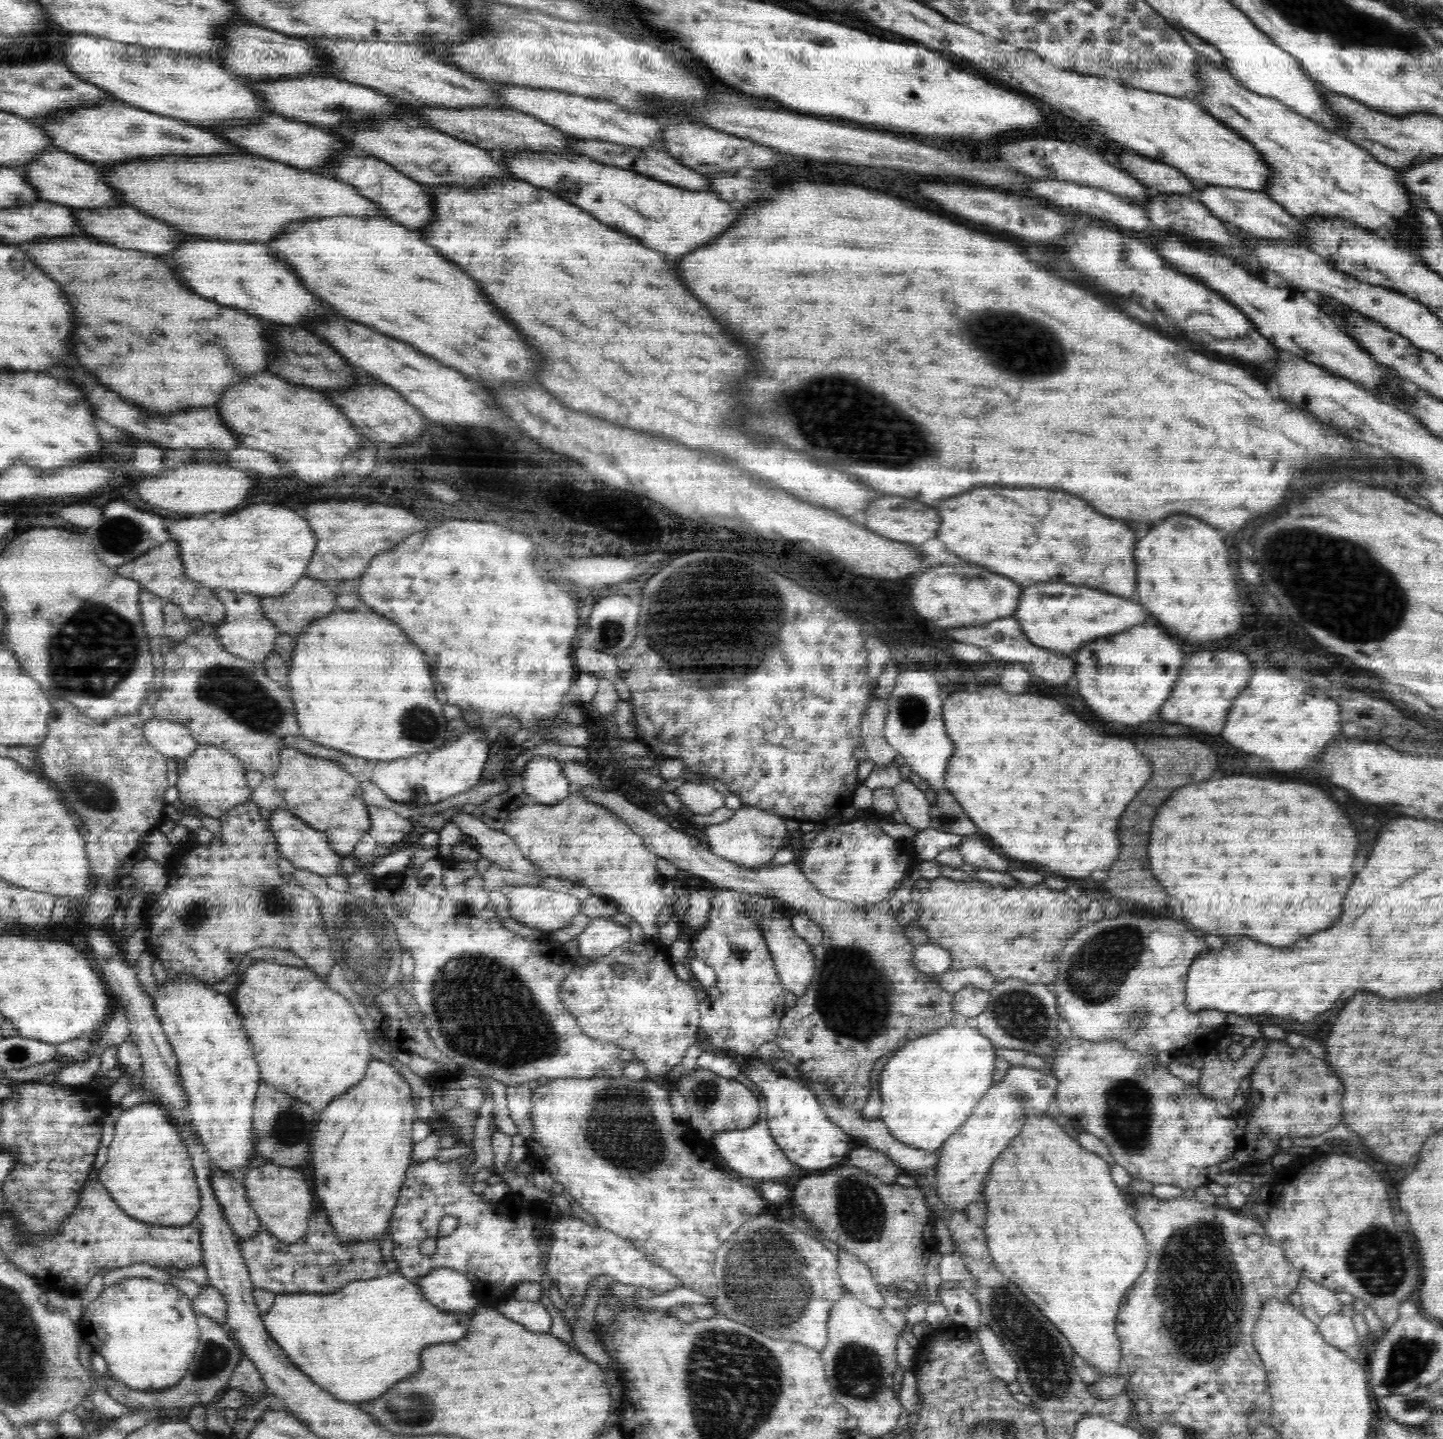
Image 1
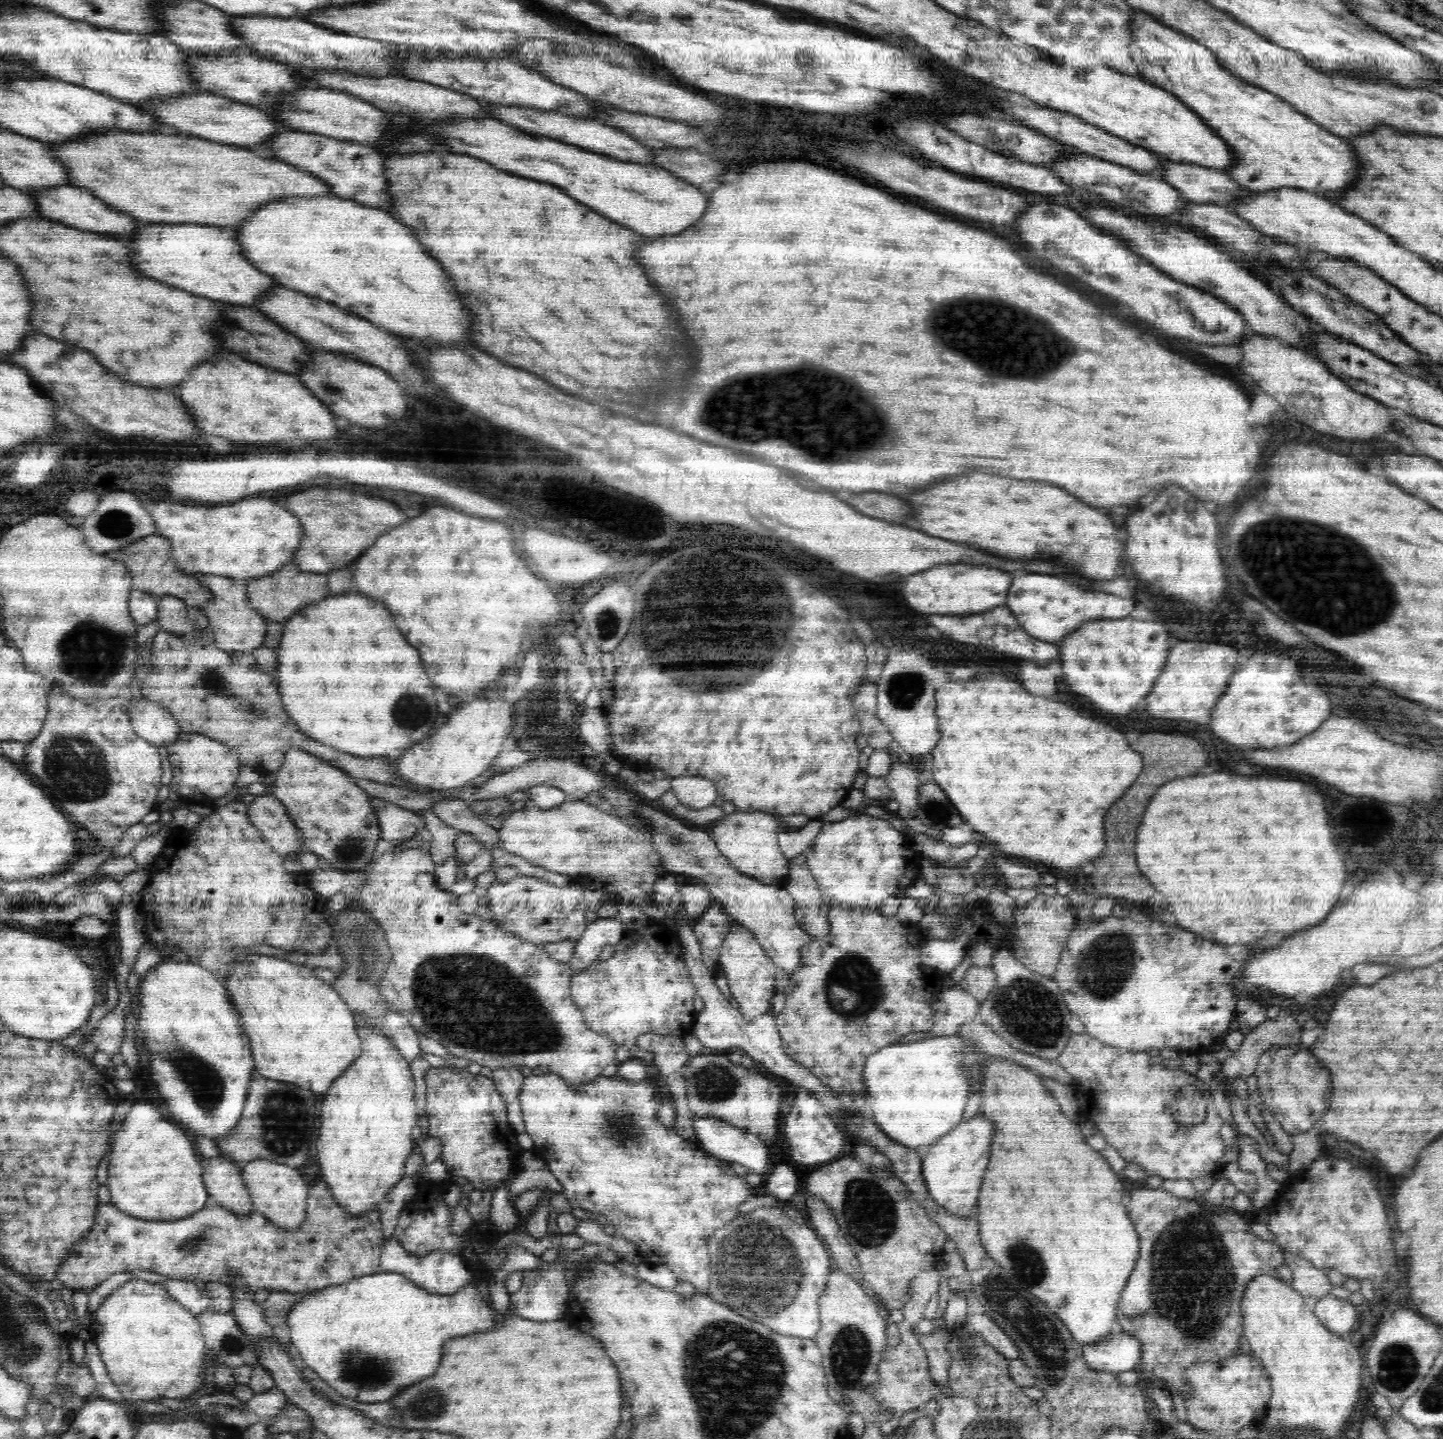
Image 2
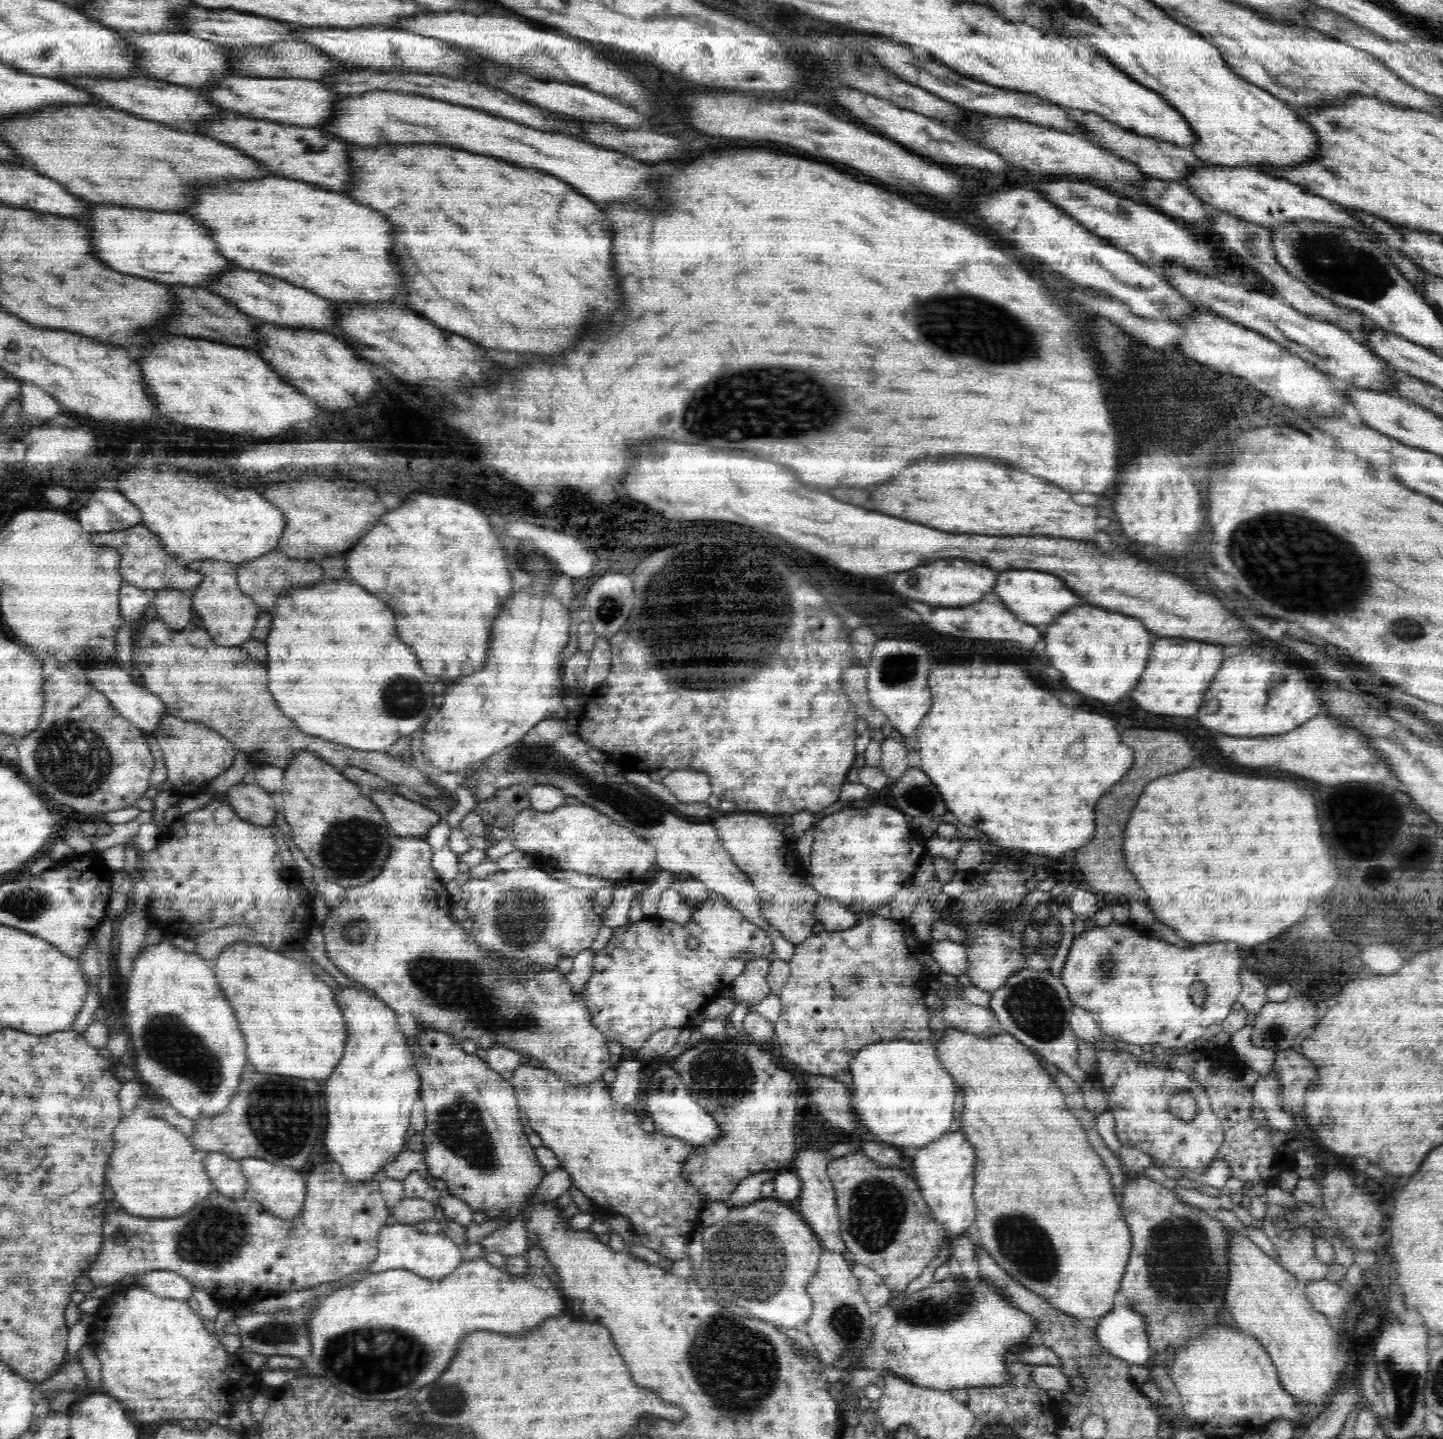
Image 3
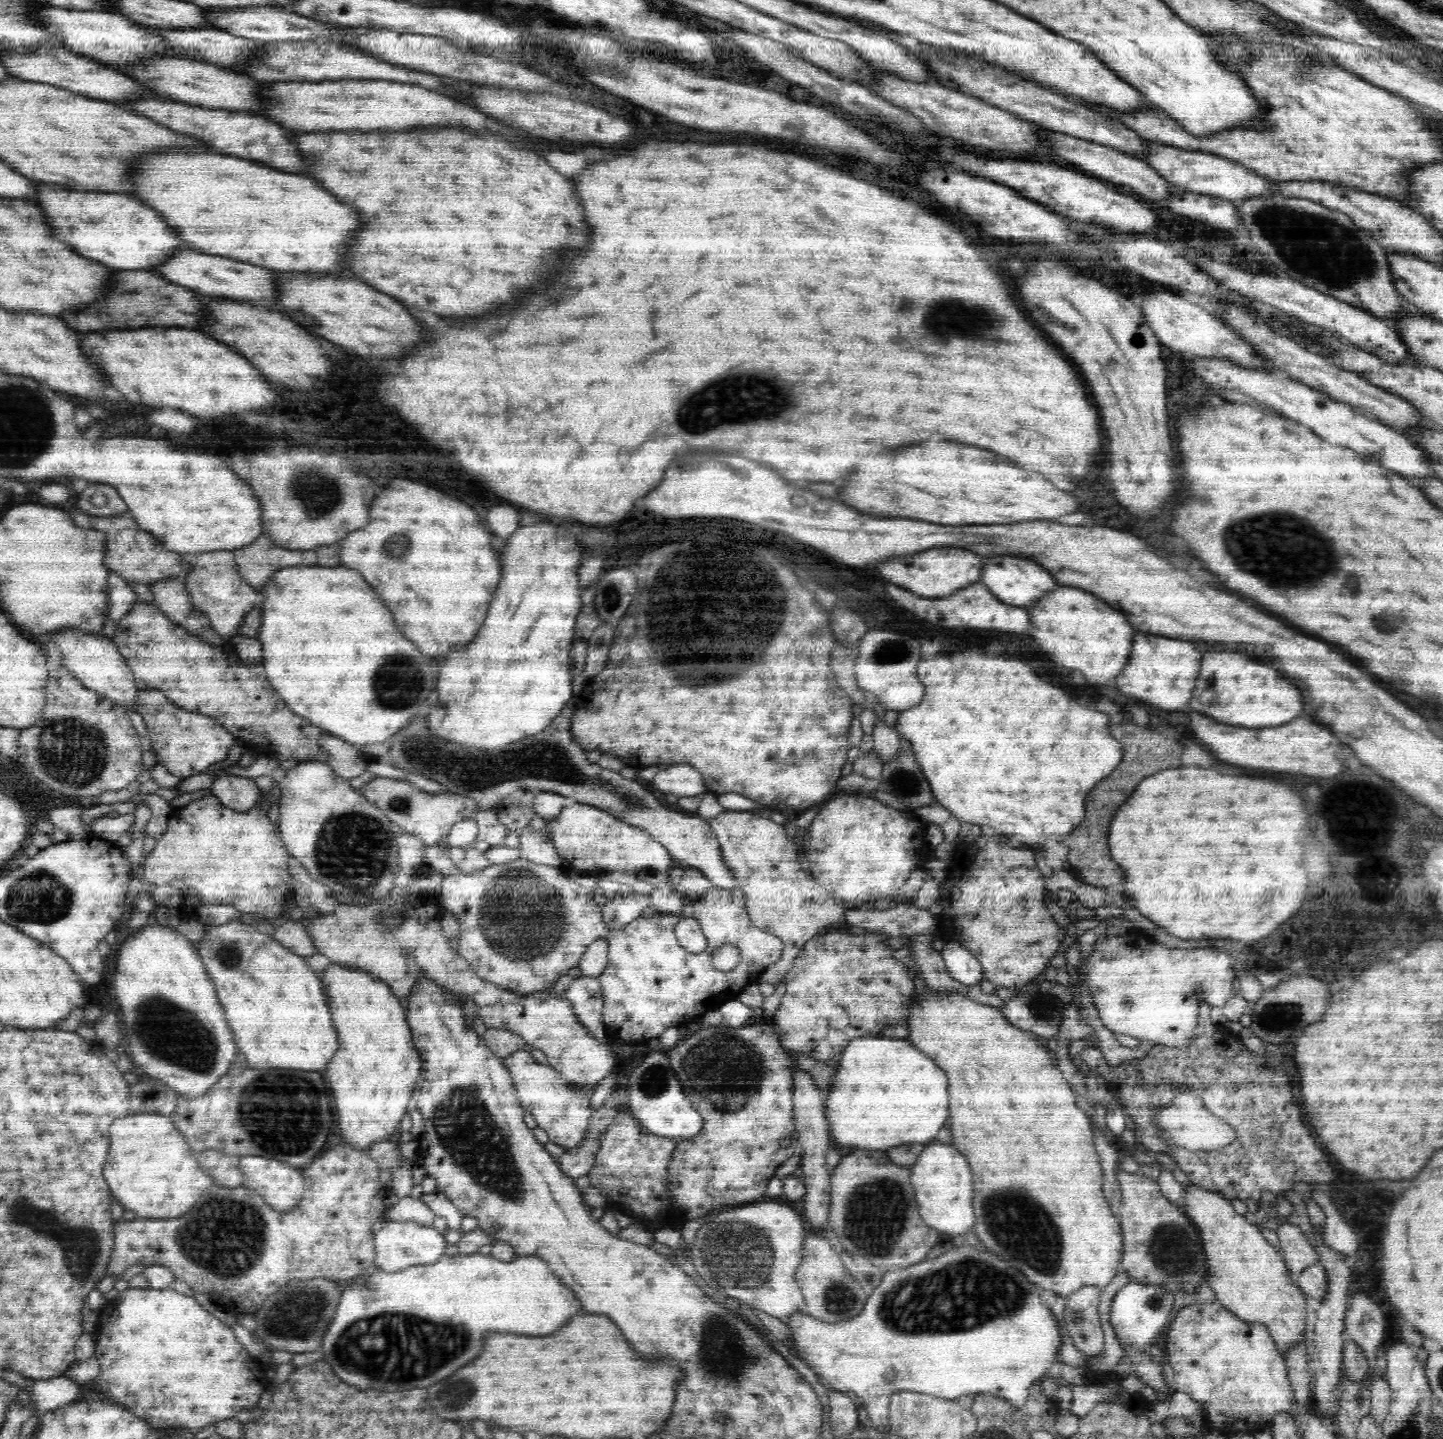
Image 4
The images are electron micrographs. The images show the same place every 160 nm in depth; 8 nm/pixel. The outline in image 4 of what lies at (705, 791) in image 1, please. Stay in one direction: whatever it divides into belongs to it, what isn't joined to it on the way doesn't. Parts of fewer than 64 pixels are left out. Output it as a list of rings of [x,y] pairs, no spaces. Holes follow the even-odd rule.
[[[678,764],[670,766],[668,770],[660,770],[651,782],[656,790],[662,790],[666,796],[696,796],[706,790],[702,774],[688,764]]]

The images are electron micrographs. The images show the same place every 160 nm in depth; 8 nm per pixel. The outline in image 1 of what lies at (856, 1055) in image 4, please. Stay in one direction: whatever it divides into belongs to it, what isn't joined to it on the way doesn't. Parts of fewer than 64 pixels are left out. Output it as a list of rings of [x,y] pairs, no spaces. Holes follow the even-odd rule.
[[[974,1023],[965,1026],[948,1024],[932,1034],[920,1036],[906,1043],[906,1046],[892,1055],[883,1067],[879,1079],[879,1091],[882,1099],[880,1118],[892,1136],[910,1146],[938,1152],[940,1146],[966,1122],[972,1114],[978,1100],[992,1086],[992,1076],[996,1060],[995,1046],[975,1027]]]

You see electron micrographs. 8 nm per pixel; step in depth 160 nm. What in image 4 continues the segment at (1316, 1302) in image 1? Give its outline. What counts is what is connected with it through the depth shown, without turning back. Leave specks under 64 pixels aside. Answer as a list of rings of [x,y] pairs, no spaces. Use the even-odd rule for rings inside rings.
[[[1282,1223],[1276,1234],[1284,1262],[1294,1276],[1310,1266],[1320,1265],[1320,1255],[1316,1252],[1316,1248],[1308,1243],[1300,1227],[1291,1223]]]

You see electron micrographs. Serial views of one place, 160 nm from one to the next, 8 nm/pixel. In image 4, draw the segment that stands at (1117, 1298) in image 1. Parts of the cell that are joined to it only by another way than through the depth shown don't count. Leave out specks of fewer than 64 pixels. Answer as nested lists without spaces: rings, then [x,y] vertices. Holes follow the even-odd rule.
[[[929,986],[926,988],[922,1001],[917,1001],[916,997],[912,998],[908,1025],[911,1031],[908,1038],[910,1043],[914,1044],[918,1050],[926,1052],[926,1056],[930,1056],[938,1066],[942,1066],[942,1070],[948,1074],[948,1080],[950,1080],[948,1090],[950,1090],[950,1128],[952,1128],[952,1136],[954,1136],[953,1145],[968,1159],[972,1174],[974,1174],[974,1200],[972,1204],[976,1222],[972,1231],[978,1234],[979,1240],[984,1242],[984,1246],[992,1254],[1014,1264],[1028,1278],[1028,1282],[1037,1284],[1039,1288],[1052,1290],[1052,1292],[1066,1298],[1084,1286],[1097,1286],[1099,1290],[1103,1291],[1110,1284],[1110,1280],[1122,1270],[1120,1267],[1123,1257],[1121,1224],[1104,1198],[1103,1170],[1098,1153],[1094,1148],[1090,1119],[1083,1110],[1076,1108],[1075,1093],[1064,1079],[1046,1047],[1036,1039],[1034,1034],[1012,1026],[1003,1015],[1000,1007],[976,1004],[968,998],[967,994],[960,996],[959,994],[933,992]]]

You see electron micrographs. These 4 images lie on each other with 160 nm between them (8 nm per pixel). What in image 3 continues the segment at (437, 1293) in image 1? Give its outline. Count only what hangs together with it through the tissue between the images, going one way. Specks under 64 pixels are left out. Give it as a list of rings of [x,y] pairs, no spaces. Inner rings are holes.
[[[400,1222],[386,1225],[380,1230],[377,1247],[376,1260],[372,1262],[372,1266],[368,1270],[354,1272],[354,1274],[350,1274],[340,1281],[333,1281],[331,1283],[332,1290],[335,1291],[337,1288],[352,1284],[366,1275],[398,1268],[409,1270],[422,1278],[440,1280],[440,1278],[450,1276],[462,1262],[460,1246],[456,1245],[449,1237],[439,1233],[420,1233],[420,1231],[413,1229],[410,1224]]]

